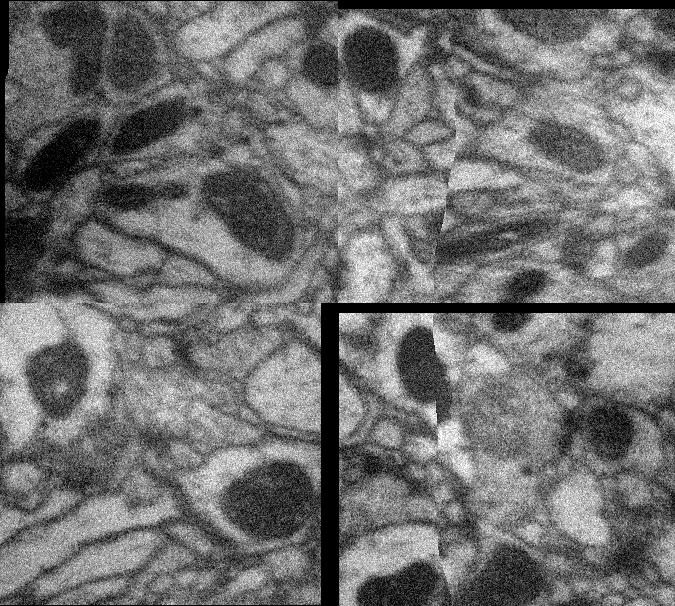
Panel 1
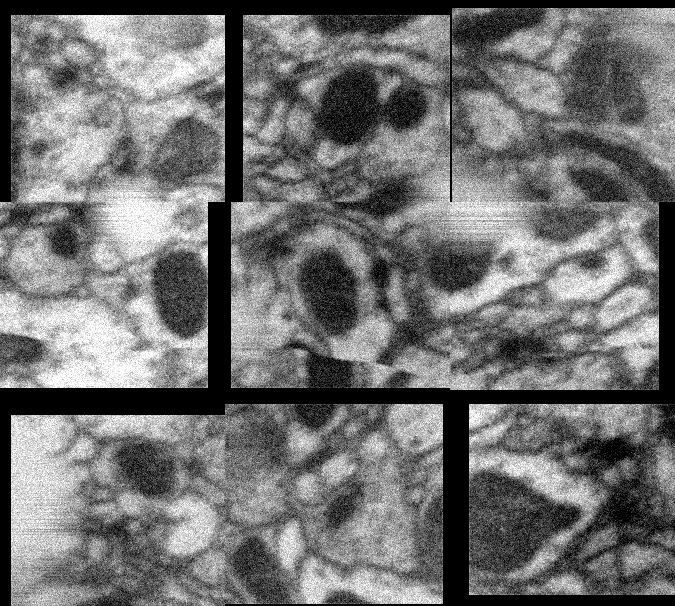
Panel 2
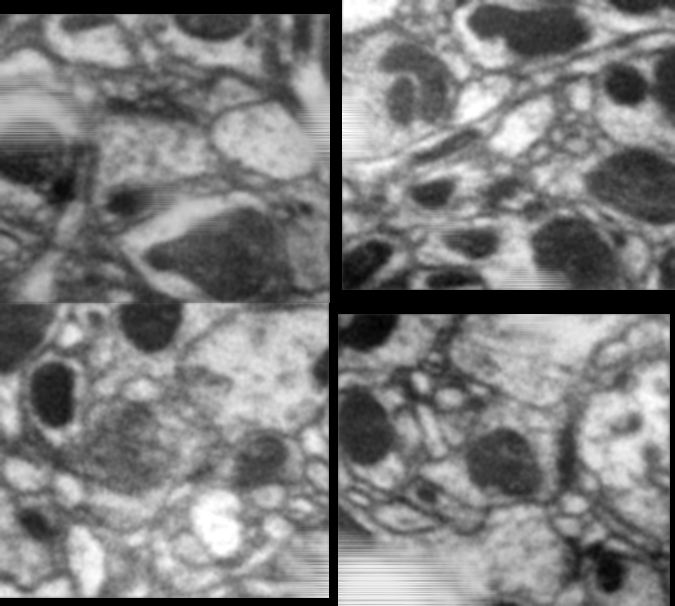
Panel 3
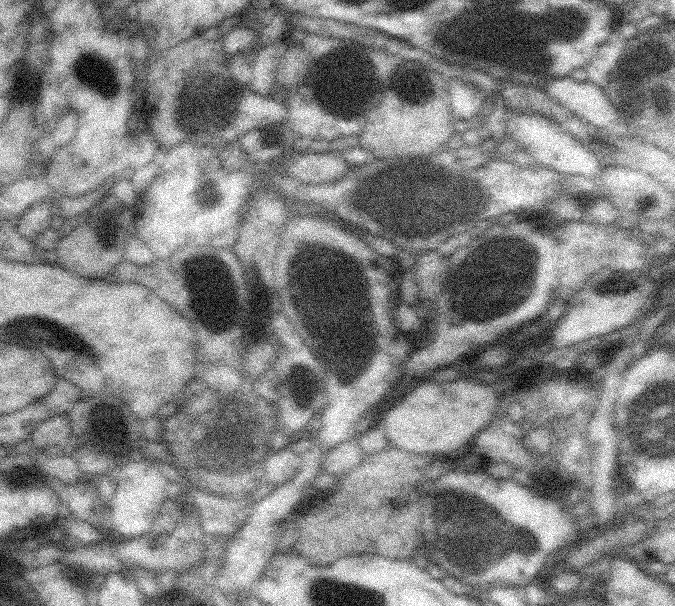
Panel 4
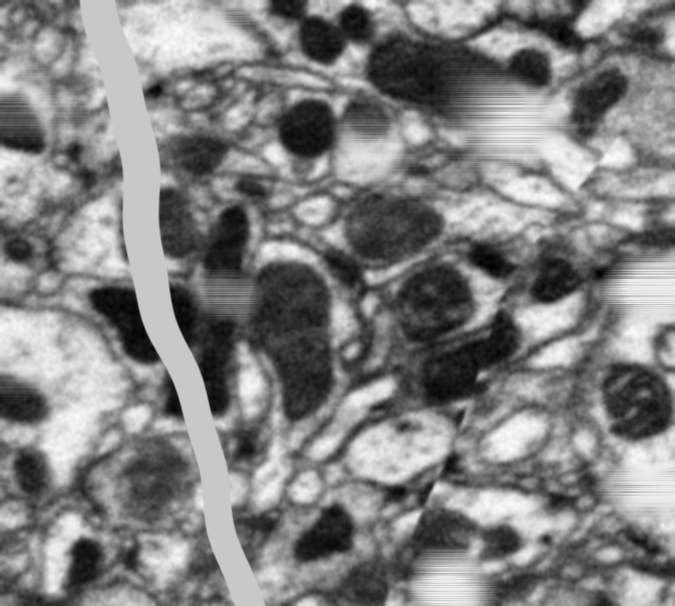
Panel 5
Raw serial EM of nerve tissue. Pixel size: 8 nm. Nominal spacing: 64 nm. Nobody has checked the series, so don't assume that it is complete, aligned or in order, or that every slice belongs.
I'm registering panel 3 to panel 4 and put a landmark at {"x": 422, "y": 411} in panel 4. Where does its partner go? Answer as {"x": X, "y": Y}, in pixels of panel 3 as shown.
{"x": 275, "y": 136}

